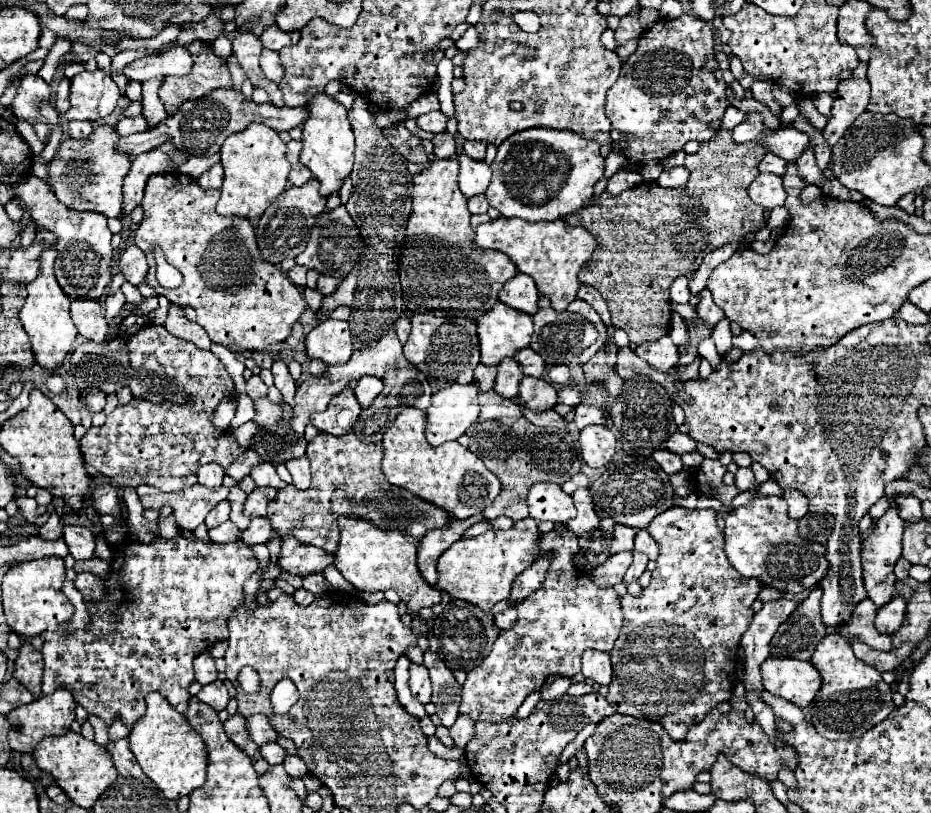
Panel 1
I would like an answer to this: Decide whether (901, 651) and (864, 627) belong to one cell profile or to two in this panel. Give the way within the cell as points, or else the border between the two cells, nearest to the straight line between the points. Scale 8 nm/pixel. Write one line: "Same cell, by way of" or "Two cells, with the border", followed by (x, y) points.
Two cells, with the border (850, 642), (860, 640), (870, 645), (870, 647), (877, 649), (878, 651), (885, 652), (891, 651), (893, 648)

